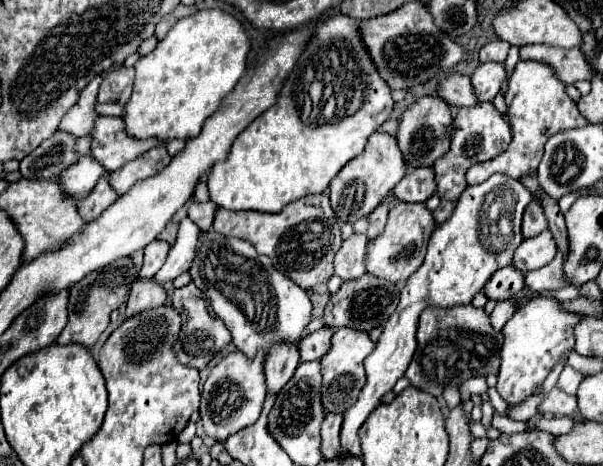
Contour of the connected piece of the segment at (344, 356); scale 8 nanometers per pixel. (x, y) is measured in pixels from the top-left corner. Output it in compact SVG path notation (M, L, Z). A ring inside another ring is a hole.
M337 329L331 337L331 349L321 357L321 401L327 413L345 413L355 401L365 385L363 359L373 351L375 343L369 333L353 329Z

